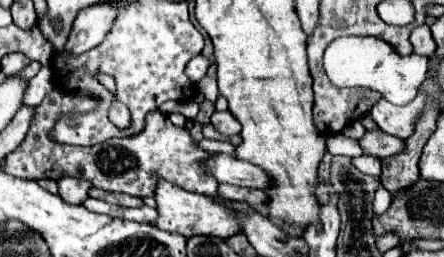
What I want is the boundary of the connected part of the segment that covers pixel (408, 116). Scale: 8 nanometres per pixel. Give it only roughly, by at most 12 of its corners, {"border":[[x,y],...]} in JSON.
{"border":[[417,94],[407,106],[379,100],[371,108],[383,132],[411,136],[413,120],[425,106]]}

